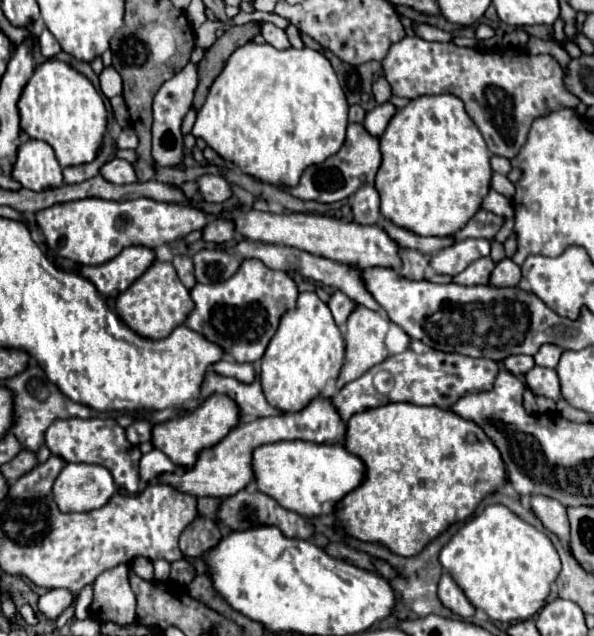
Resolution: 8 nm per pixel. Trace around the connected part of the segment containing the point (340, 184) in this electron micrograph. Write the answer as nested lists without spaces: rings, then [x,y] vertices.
[[[351,123],[347,127],[347,139],[339,153],[333,157],[325,159],[319,165],[311,165],[305,169],[301,175],[299,185],[295,187],[281,187],[283,191],[291,193],[297,199],[305,201],[319,201],[319,203],[335,203],[351,197],[355,191],[359,191],[363,185],[371,185],[375,179],[375,173],[381,163],[381,153],[379,153],[379,139],[369,135],[361,123]]]

